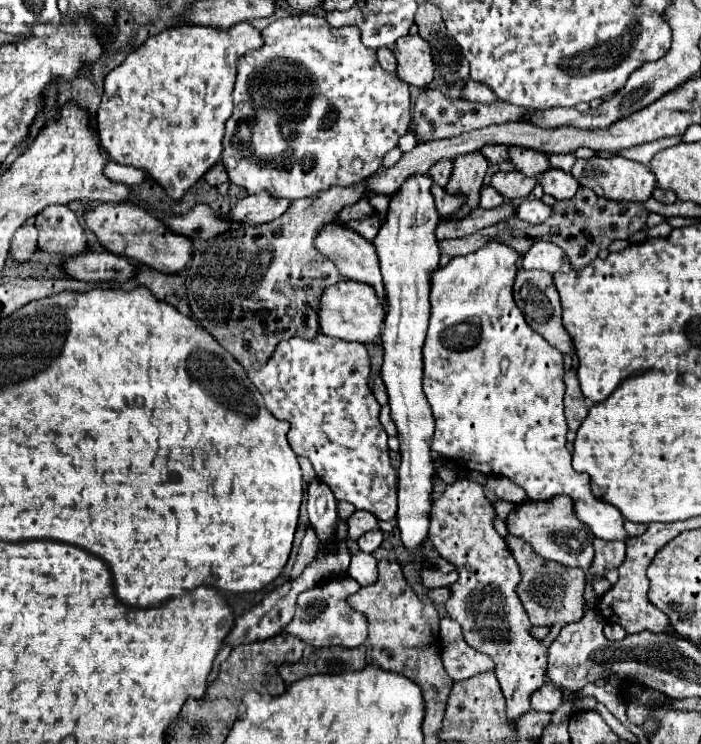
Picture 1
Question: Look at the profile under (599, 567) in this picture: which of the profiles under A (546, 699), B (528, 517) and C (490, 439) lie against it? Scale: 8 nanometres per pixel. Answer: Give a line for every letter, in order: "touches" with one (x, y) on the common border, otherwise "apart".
A: apart
B: touches (593, 552)
C: touches (609, 540)

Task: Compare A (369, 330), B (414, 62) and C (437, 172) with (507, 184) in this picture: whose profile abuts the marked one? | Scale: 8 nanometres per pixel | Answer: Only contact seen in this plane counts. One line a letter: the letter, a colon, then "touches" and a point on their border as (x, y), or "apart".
A: apart
B: apart
C: apart

